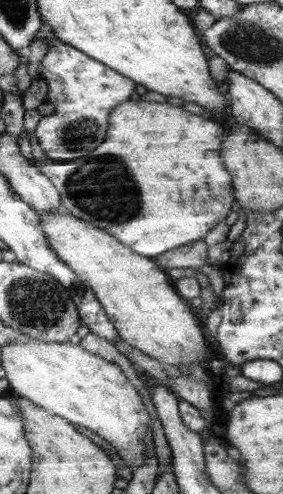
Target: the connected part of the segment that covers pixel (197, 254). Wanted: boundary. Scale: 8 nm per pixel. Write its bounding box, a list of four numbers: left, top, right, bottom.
[154,240,209,268]

